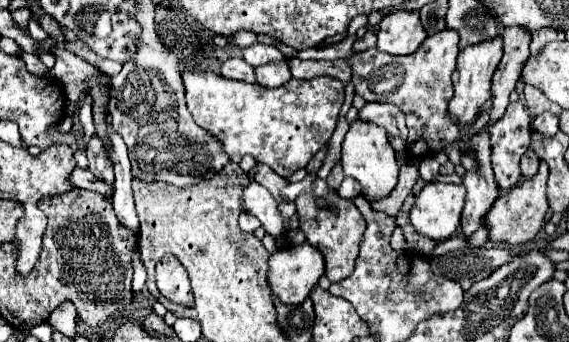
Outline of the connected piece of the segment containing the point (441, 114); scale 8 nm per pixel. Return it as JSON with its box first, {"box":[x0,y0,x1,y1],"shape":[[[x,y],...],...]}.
{"box":[349,29,467,155],"shape":[[[445,29],[437,35],[429,35],[421,47],[403,57],[393,57],[381,53],[377,47],[367,49],[359,55],[349,55],[349,63],[353,69],[353,85],[355,93],[367,101],[377,103],[393,103],[397,105],[405,117],[409,127],[411,155],[427,155],[443,151],[455,141],[461,145],[463,153],[467,153],[467,145],[461,141],[461,133],[457,123],[449,117],[449,101],[453,97],[451,73],[455,71],[455,59],[459,55],[459,35],[453,29]]]}

